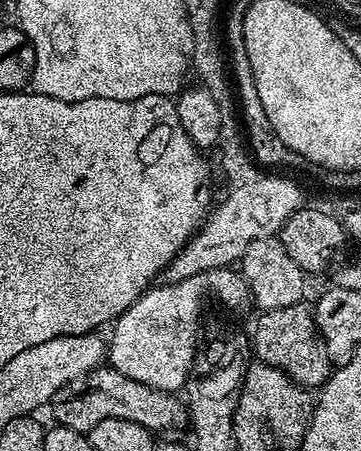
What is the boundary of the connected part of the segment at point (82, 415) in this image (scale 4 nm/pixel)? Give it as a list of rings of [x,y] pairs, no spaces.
[[[109,366],[93,368],[87,376],[65,384],[50,401],[48,408],[54,411],[58,419],[55,421],[61,427],[83,434],[90,433],[92,426],[104,422],[104,418],[124,418],[155,434],[174,434],[177,428],[185,429],[188,424],[187,405],[175,393],[144,386],[144,382],[136,382],[136,378],[128,378],[128,374],[120,374],[120,370]]]

